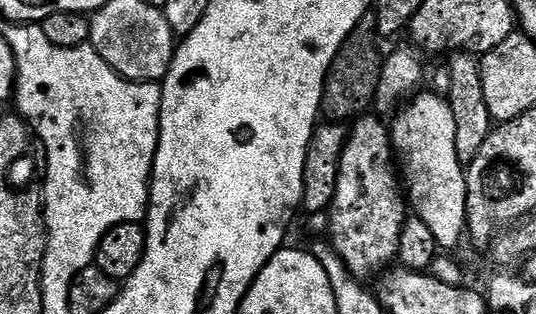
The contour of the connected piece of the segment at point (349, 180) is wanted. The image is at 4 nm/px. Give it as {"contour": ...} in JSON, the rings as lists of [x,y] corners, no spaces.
{"contour":[[[371,113],[350,124],[330,215],[327,227],[331,230],[331,248],[356,279],[367,281],[370,275],[378,276],[390,264],[387,262],[398,256],[401,229],[409,217],[409,207],[401,190],[388,124],[374,119]]]}

